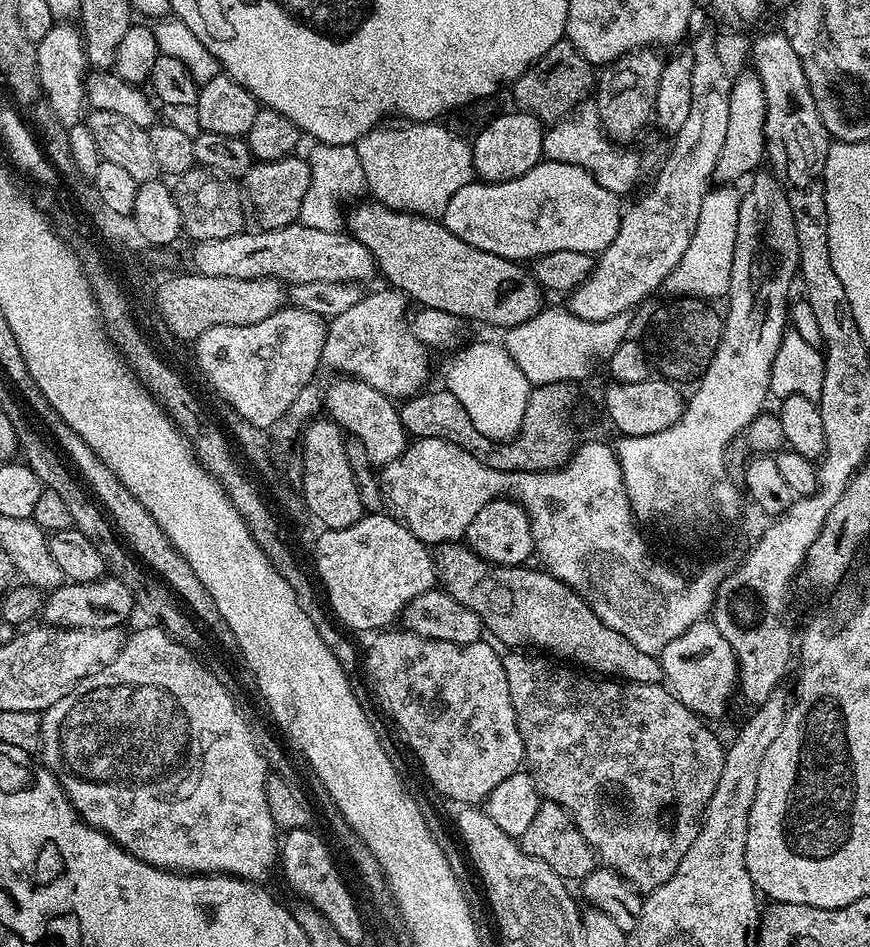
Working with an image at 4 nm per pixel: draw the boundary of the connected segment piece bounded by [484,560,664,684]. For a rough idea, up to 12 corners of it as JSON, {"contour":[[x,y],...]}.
{"contour":[[484,561],[516,600],[508,650],[629,684],[658,684],[656,656],[606,626],[566,582]]}

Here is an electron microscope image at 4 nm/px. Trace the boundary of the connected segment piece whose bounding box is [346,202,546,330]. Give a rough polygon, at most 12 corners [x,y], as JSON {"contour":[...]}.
{"contour":[[360,204],[350,235],[409,301],[507,330],[545,307],[523,263],[439,219]]}

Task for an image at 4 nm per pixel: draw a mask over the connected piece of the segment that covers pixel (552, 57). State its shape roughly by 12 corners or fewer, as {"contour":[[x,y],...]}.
{"contour":[[561,42],[511,85],[515,107],[551,126],[594,88],[594,68]]}

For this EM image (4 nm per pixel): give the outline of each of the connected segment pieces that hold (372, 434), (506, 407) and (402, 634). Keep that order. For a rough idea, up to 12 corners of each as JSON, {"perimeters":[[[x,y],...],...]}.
{"perimeters":[[[361,380],[328,388],[331,419],[375,466],[410,437],[392,397]],[[474,342],[446,374],[471,424],[516,435],[532,385],[501,343]],[[371,637],[424,776],[480,806],[525,767],[501,653]]]}

